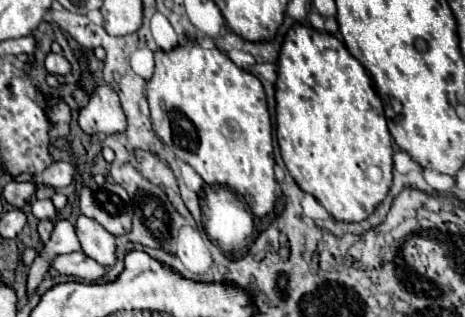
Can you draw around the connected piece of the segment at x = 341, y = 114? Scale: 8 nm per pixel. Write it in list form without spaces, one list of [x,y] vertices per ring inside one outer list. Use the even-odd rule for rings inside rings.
[[[294,24],[286,36],[284,36],[284,42],[282,42],[282,50],[280,50],[280,56],[278,56],[278,80],[274,84],[276,88],[276,138],[278,138],[278,146],[280,146],[280,152],[282,152],[282,160],[288,168],[288,172],[292,174],[292,178],[296,180],[296,184],[312,194],[336,220],[344,220],[344,222],[360,222],[364,218],[368,218],[374,210],[374,206],[378,202],[384,200],[390,184],[392,184],[392,138],[390,138],[390,132],[388,132],[388,126],[386,126],[386,116],[384,116],[384,108],[382,108],[382,102],[380,102],[380,96],[376,94],[374,90],[374,84],[372,84],[372,78],[368,76],[368,72],[364,70],[364,66],[348,52],[348,48],[330,32],[320,32],[308,24]],[[372,170],[378,170],[380,176],[372,176],[370,172]]]

